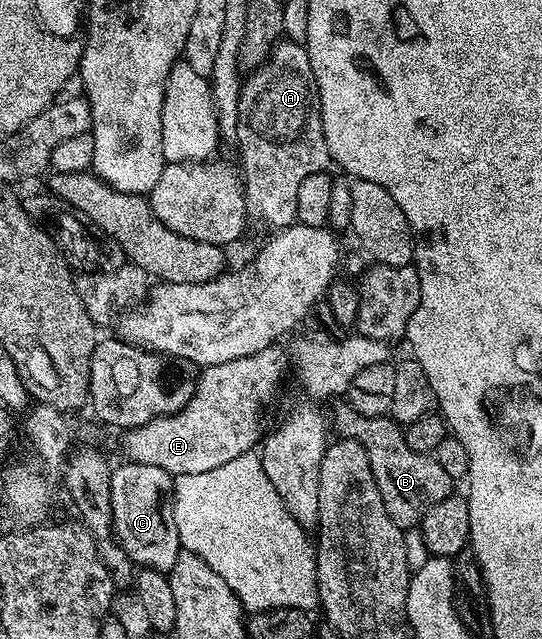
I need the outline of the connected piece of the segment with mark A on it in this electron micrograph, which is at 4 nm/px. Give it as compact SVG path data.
M279 41L275 43L270 56L252 73L245 76L238 102L238 155L242 158L246 205L251 216L271 223L274 229L289 227L298 218L296 193L300 181L312 173L326 171L332 160L328 141L324 141L322 106L318 100L318 86L312 73L312 61L301 43Z

